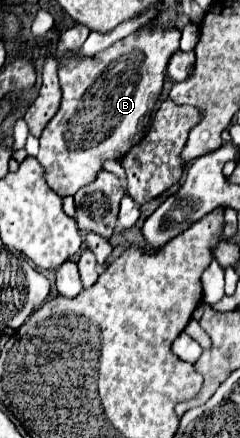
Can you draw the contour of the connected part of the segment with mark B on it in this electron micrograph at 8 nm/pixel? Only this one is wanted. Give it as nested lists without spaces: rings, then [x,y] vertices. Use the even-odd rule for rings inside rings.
[[[73,26],[65,32],[61,32],[57,40],[57,52],[55,60],[59,62],[59,84],[63,90],[61,106],[57,114],[49,120],[41,134],[41,148],[37,154],[37,162],[43,166],[45,182],[47,186],[57,192],[59,196],[73,196],[81,186],[91,182],[95,174],[101,170],[101,162],[105,160],[119,160],[125,156],[133,146],[137,146],[143,140],[143,130],[151,120],[153,106],[161,94],[163,88],[163,76],[167,62],[175,50],[179,50],[179,30],[177,28],[165,28],[165,26],[143,26],[135,34],[115,42],[107,50],[97,52],[95,56],[81,58],[77,50],[81,50],[85,38],[89,36],[87,26]]]

